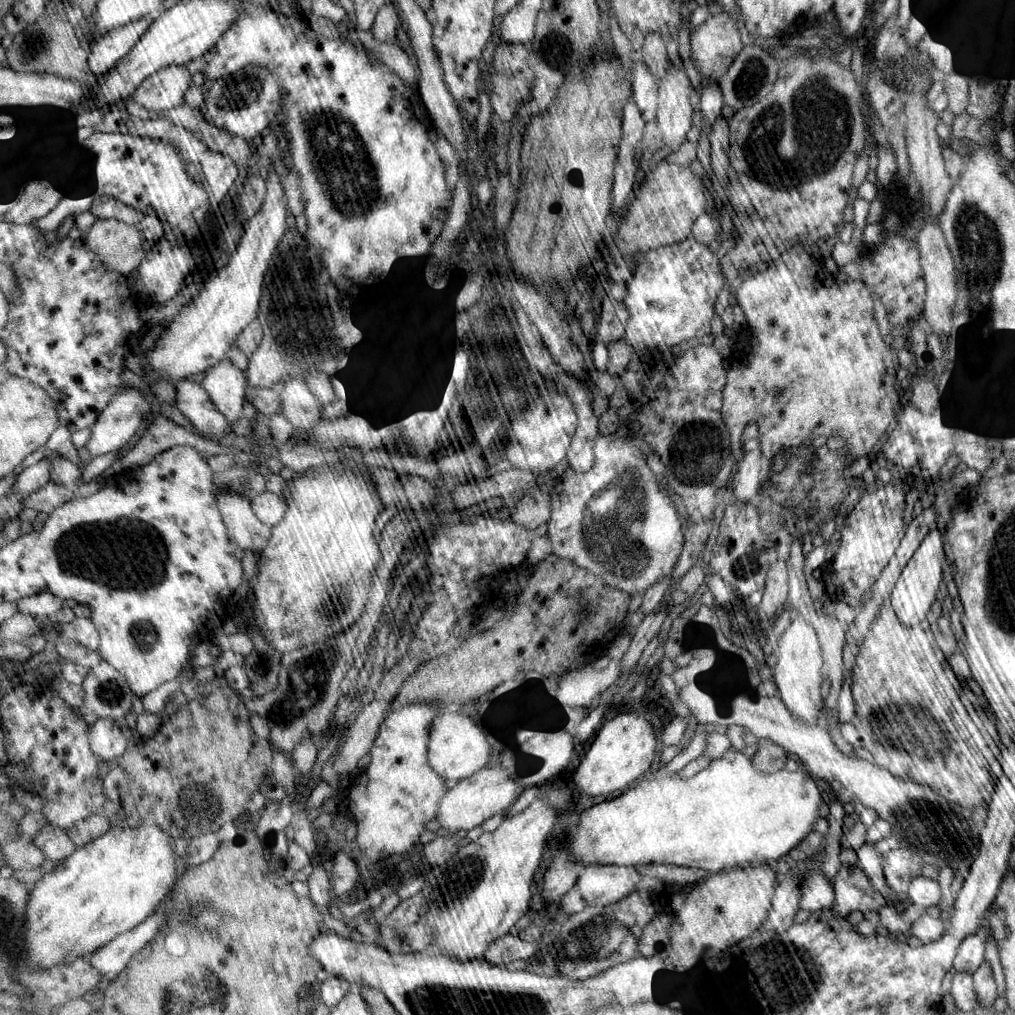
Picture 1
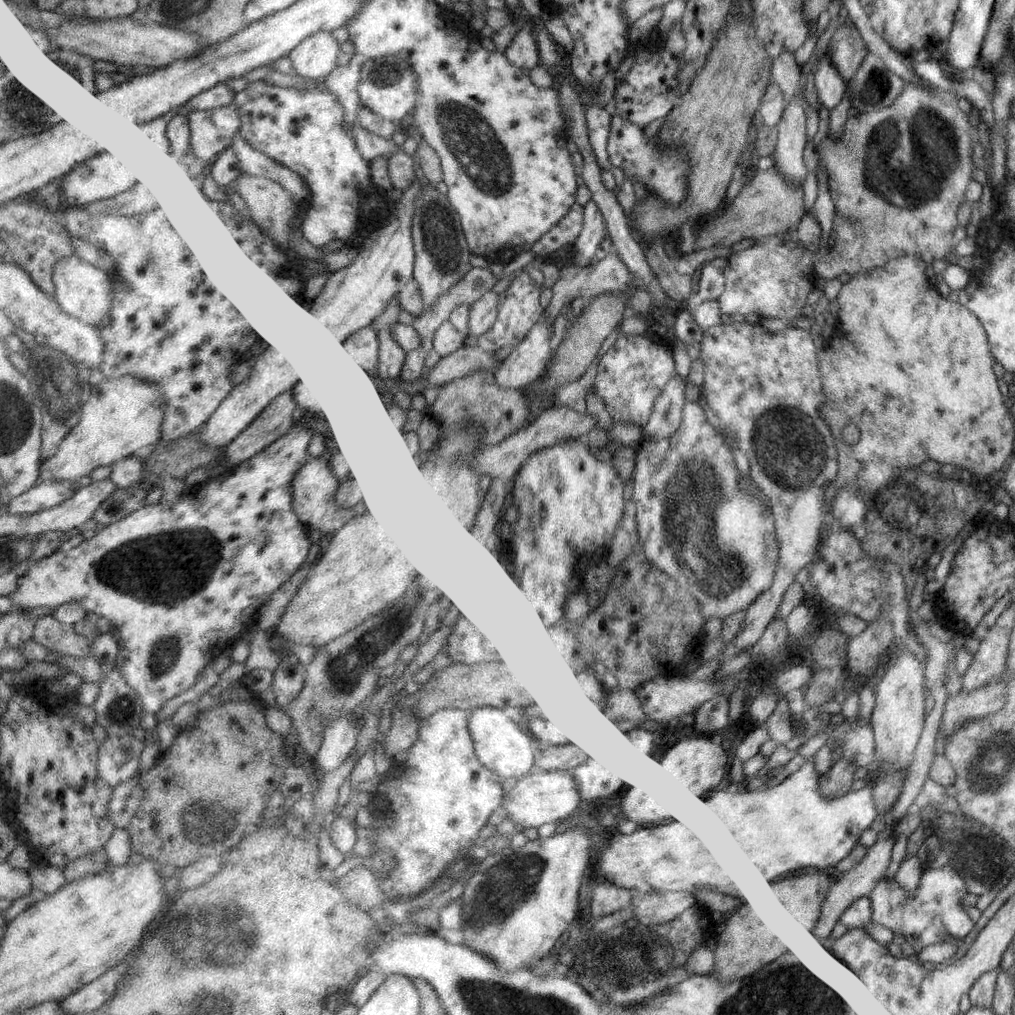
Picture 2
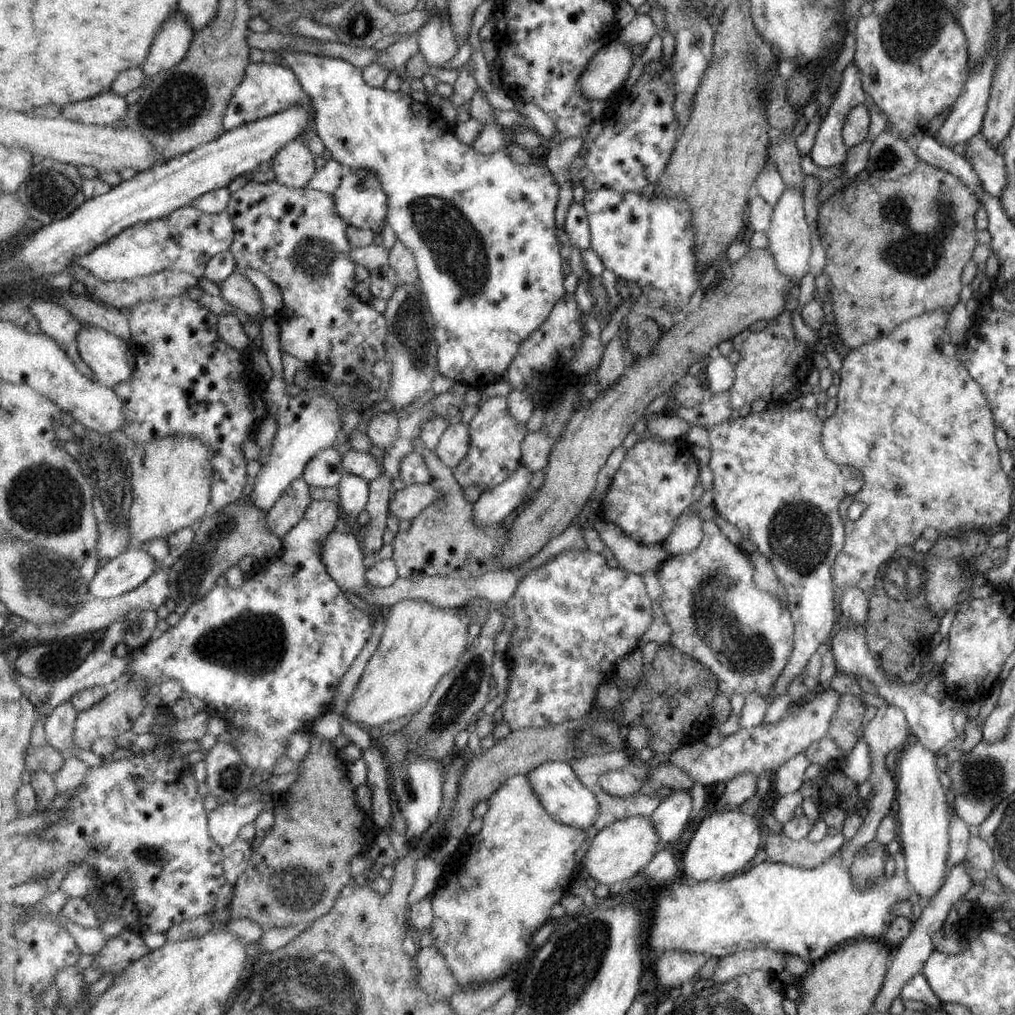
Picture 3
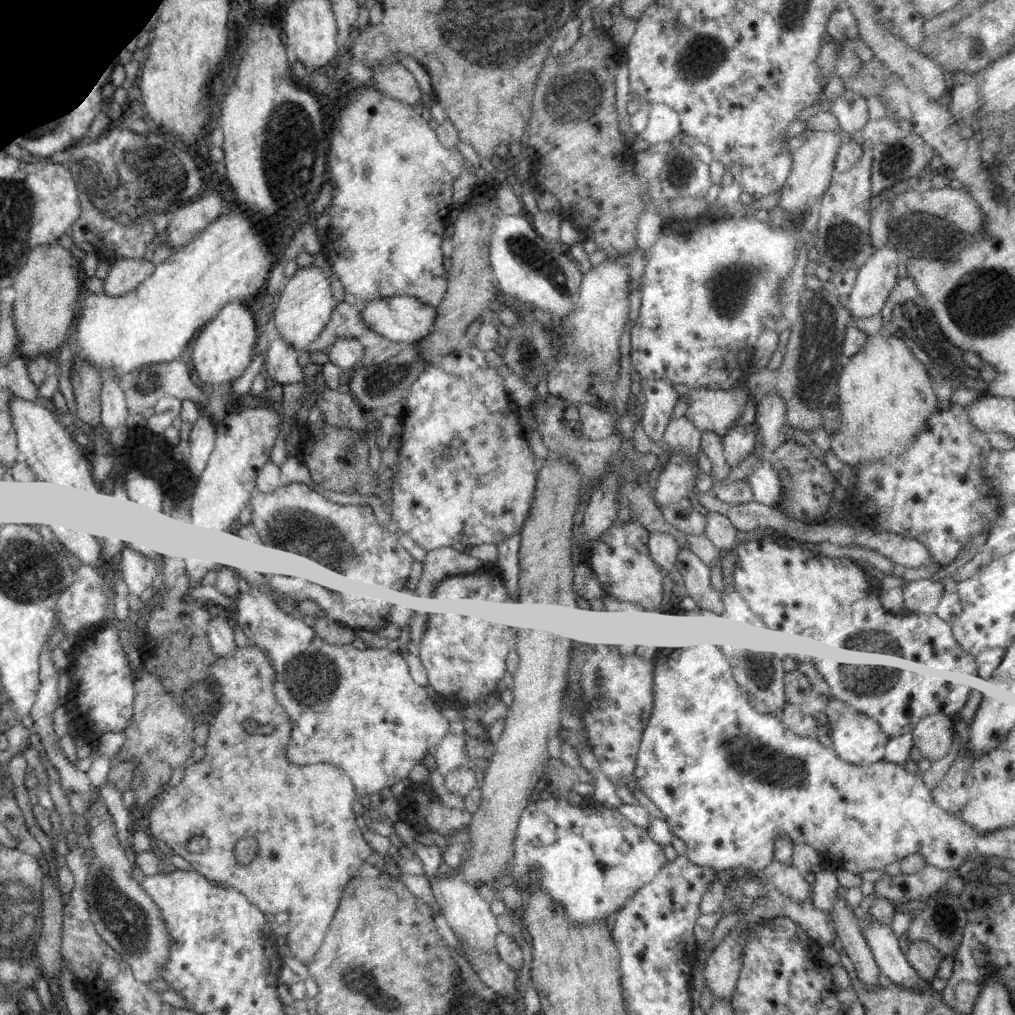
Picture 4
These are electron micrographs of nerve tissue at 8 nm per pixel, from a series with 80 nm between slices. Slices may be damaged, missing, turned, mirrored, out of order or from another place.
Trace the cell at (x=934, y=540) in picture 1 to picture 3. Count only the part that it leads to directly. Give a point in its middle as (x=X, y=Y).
(x=989, y=774)

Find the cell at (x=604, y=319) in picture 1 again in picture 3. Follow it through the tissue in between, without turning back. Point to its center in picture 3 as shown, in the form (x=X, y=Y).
(x=721, y=374)

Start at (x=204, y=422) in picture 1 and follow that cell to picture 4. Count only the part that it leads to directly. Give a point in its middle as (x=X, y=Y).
(x=764, y=486)

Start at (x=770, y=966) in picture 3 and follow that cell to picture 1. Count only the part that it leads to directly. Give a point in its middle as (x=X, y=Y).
(x=602, y=885)

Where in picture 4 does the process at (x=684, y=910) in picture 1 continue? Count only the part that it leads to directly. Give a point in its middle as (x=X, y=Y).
(x=46, y=287)

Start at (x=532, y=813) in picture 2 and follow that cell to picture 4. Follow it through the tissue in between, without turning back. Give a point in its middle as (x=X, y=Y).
(x=304, y=303)

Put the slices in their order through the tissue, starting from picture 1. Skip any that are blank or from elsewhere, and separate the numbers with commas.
1, 2, 3, 4

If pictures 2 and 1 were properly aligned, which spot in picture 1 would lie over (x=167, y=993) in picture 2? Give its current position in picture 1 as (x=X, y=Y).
(x=172, y=966)

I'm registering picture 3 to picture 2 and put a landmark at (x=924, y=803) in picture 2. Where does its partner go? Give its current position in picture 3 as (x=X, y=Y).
(x=963, y=877)

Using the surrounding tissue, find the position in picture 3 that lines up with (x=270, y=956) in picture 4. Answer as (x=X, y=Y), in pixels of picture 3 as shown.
(x=977, y=319)

